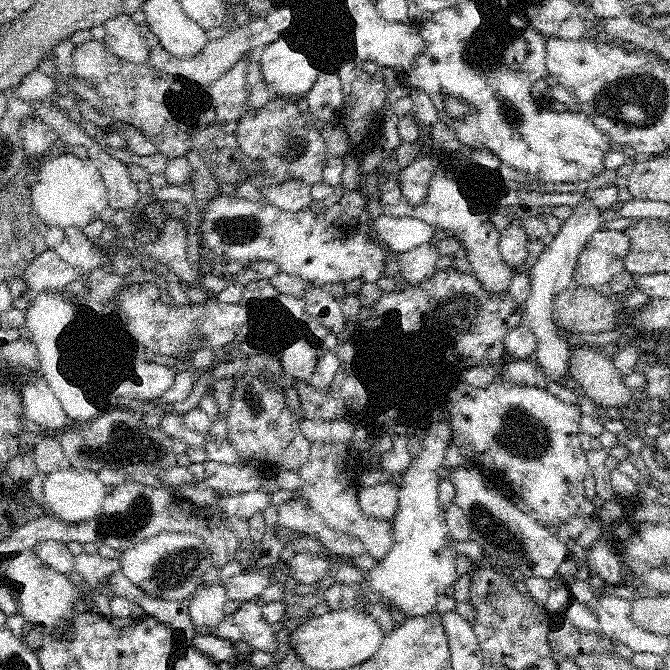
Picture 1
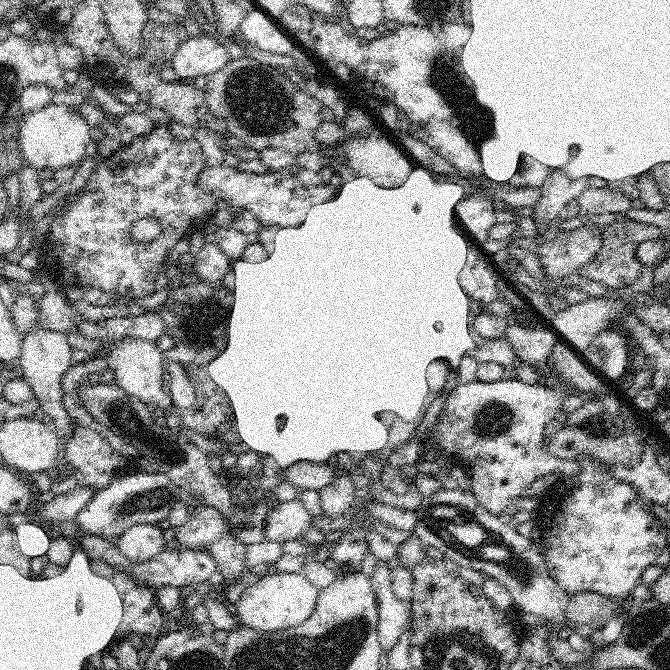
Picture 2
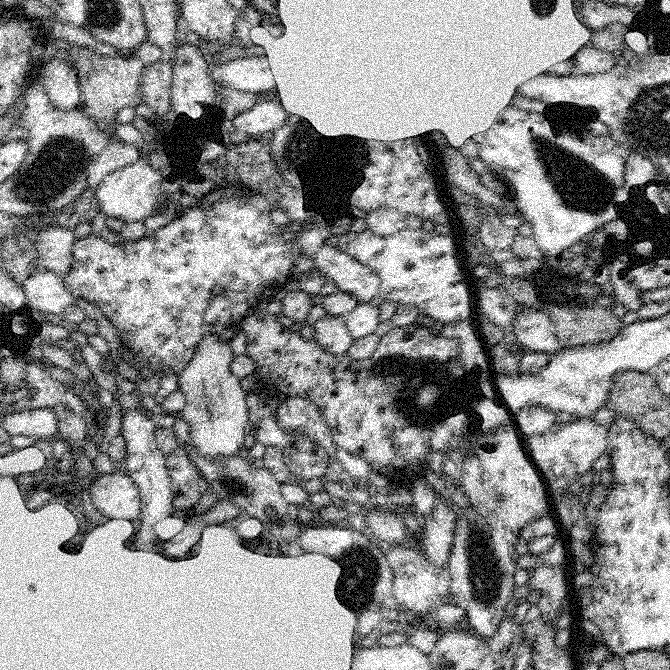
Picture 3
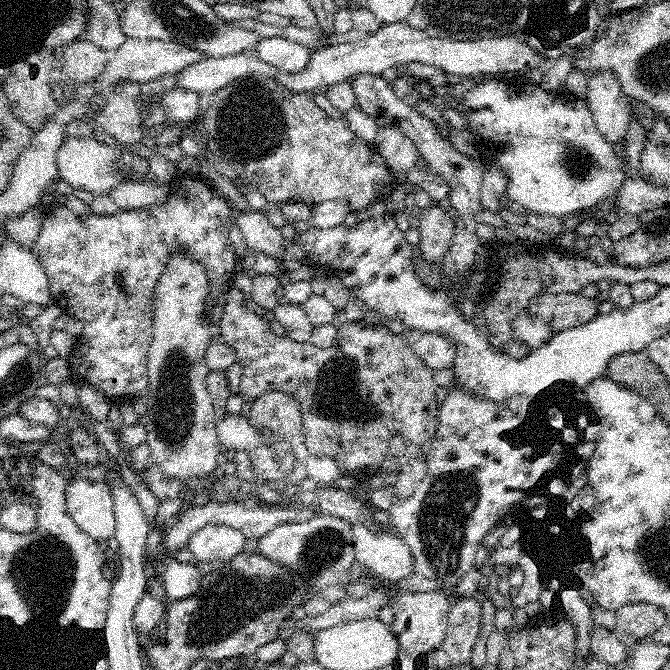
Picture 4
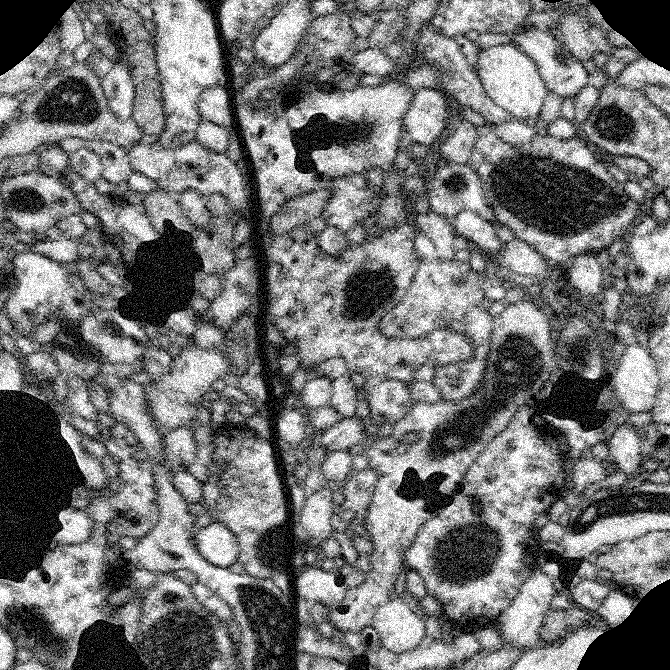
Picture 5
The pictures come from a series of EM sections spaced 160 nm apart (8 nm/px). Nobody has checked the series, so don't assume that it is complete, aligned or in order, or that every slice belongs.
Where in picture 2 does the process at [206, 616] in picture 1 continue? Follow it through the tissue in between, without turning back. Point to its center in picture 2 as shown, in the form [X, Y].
[141, 544]

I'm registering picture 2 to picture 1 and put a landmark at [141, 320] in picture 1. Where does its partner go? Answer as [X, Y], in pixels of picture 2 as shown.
[110, 270]

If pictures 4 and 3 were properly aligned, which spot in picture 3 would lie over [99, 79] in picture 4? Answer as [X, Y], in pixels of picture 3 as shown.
[170, 103]

